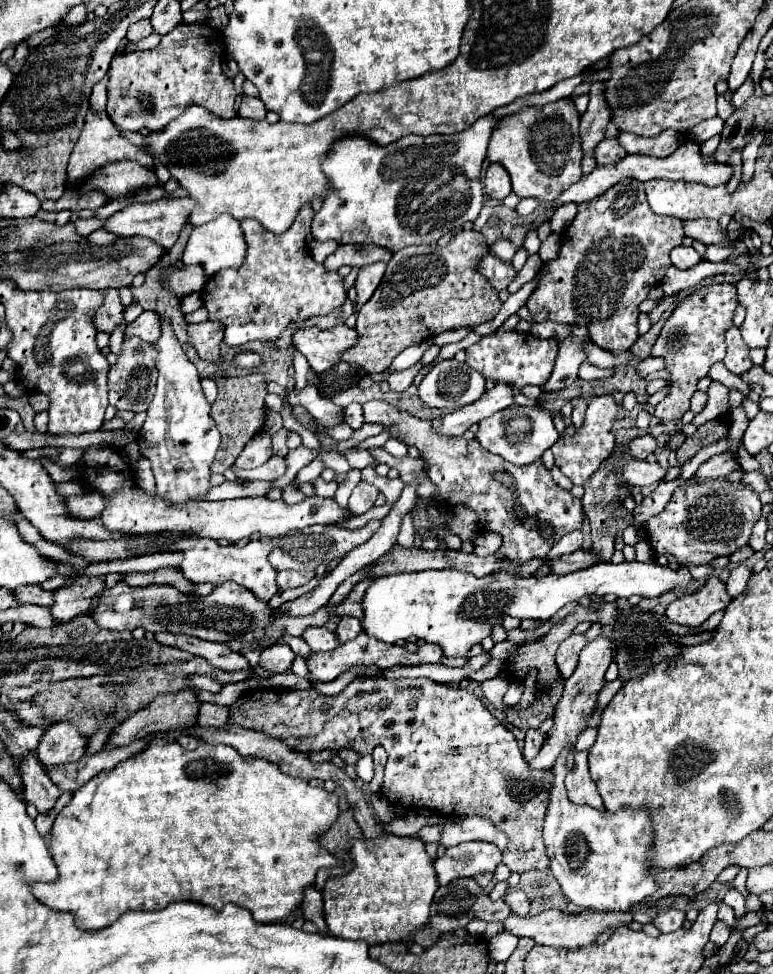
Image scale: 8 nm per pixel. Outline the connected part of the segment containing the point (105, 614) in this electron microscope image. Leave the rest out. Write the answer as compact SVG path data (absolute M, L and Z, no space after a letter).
M361 571L351 575L347 581L343 581L337 591L333 593L331 601L321 607L317 613L307 617L273 617L273 609L267 607L265 601L259 601L253 593L249 593L245 587L237 583L223 583L217 585L215 591L207 597L193 597L183 595L175 587L169 585L149 585L149 587L129 587L127 583L119 581L115 587L105 589L101 597L97 597L97 609L93 609L91 619L101 629L113 629L113 631L133 631L137 627L143 627L151 633L185 633L191 637L207 639L207 641L229 641L229 639L241 639L241 641L257 641L257 639L269 639L275 641L281 635L301 635L307 627L321 627L331 619L333 605L341 605L349 591L355 587L355 583L361 579Z

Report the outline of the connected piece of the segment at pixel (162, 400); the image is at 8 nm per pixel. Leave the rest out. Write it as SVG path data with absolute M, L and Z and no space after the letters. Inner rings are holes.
M161 319L163 333L155 343L159 349L157 357L157 391L147 409L147 419L137 433L141 455L149 457L155 475L155 495L169 503L183 503L187 499L205 499L211 489L211 463L219 449L219 431L209 411L211 405L205 401L201 391L201 379L195 365L187 359L185 349L175 339L167 319Z

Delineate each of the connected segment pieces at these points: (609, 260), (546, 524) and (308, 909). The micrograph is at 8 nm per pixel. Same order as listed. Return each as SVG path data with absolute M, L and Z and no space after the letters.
M625 179L603 197L581 203L563 237L559 255L541 267L537 287L527 301L533 321L585 325L591 341L601 349L613 353L629 349L639 337L639 303L661 283L671 265L669 251L685 237L683 221L653 213L643 183Z
M369 401L363 407L365 423L381 423L391 429L391 437L405 441L408 447L416 446L421 457L429 461L429 479L439 487L437 499L441 503L461 503L477 513L477 521L483 529L495 531L503 537L503 545L497 551L505 559L519 559L523 563L531 557L545 557L549 549L565 535L581 527L583 507L581 499L559 487L543 461L533 465L509 465L501 457L481 449L477 439L443 437L432 429L431 421L411 417L397 411L385 401Z
M307 887L303 891L303 901L301 901L301 907L303 911L303 917L311 923L315 923L319 927L319 933L327 933L327 925L323 921L323 897L321 893L315 889L315 887Z

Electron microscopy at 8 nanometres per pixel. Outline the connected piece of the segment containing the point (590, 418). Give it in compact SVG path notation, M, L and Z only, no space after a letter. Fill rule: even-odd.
M597 395L597 397L593 397L589 401L583 425L573 435L561 435L555 441L555 445L551 447L551 451L555 455L555 463L559 465L563 475L573 481L573 485L583 485L591 477L591 473L613 453L615 439L613 439L611 427L613 427L615 419L617 419L617 411L619 411L619 405L615 403L613 395Z

